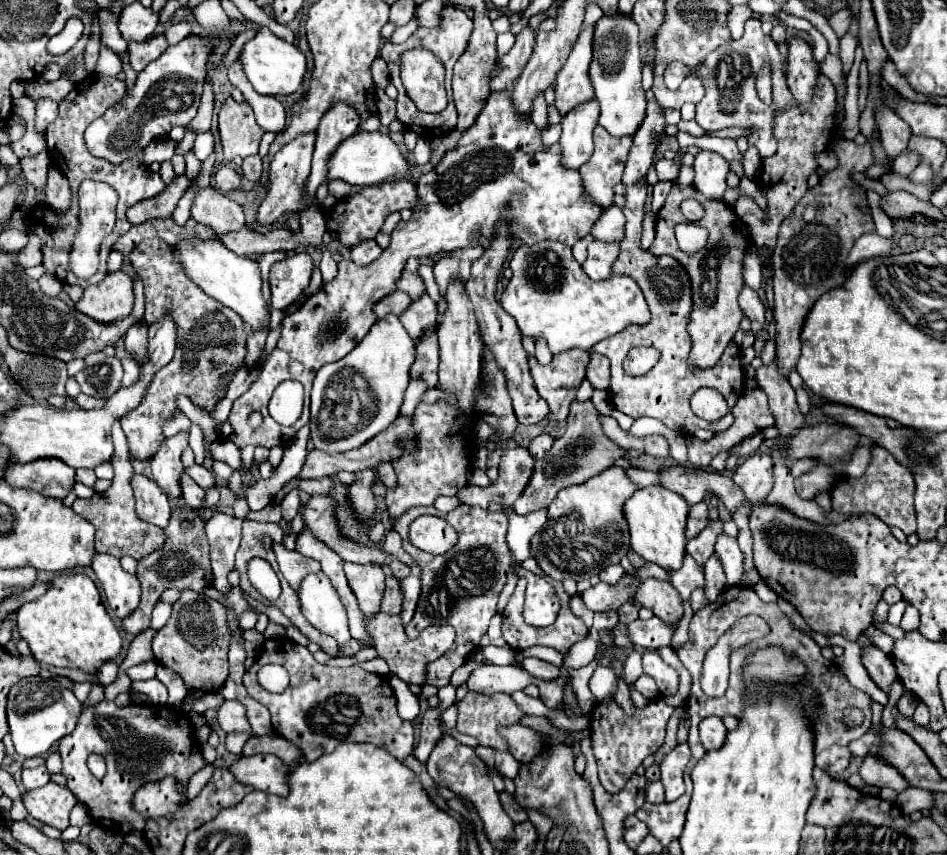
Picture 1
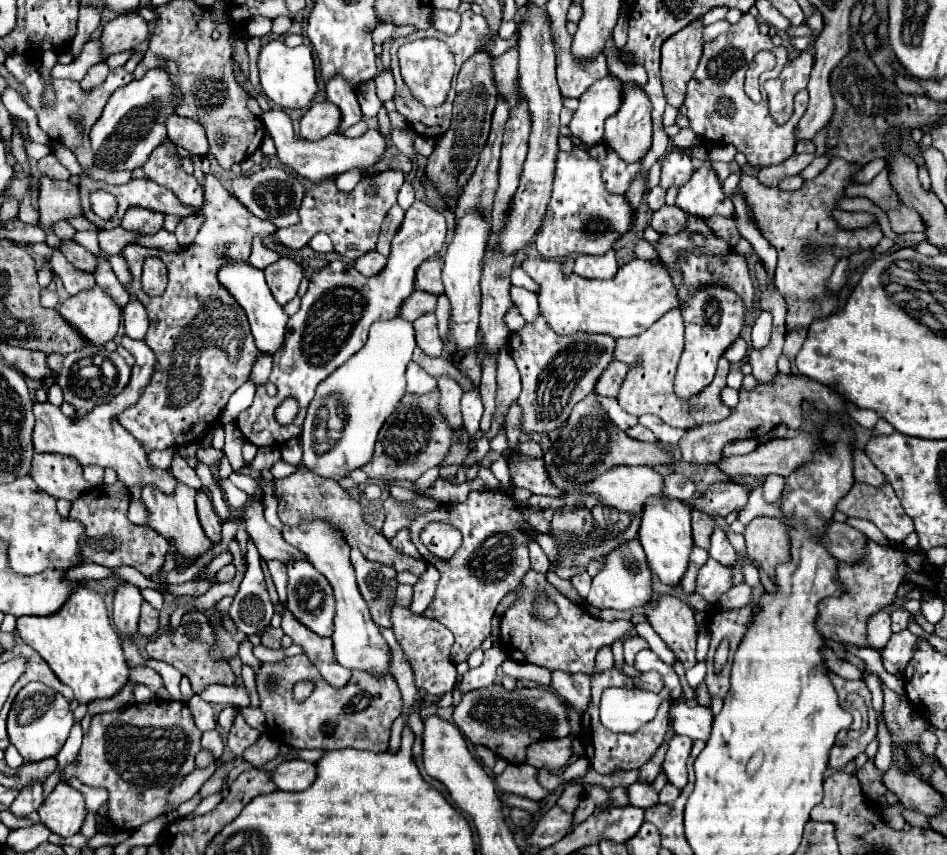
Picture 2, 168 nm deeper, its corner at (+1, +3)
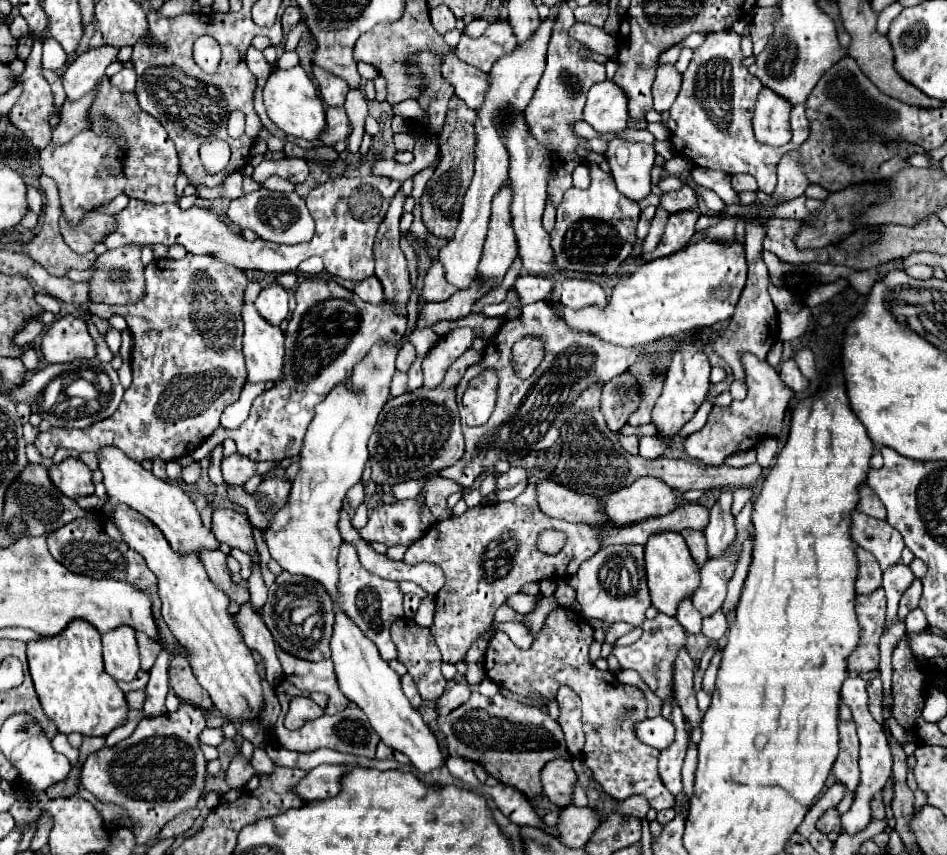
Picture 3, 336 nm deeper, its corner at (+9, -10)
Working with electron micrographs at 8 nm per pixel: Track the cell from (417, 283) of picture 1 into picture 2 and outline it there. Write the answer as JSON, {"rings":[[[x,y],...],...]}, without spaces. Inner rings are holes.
{"rings":[[[440,259],[424,261],[416,271],[414,287],[420,289],[420,291],[426,291],[426,293],[434,293],[434,295],[442,293],[444,285],[442,285],[442,279],[440,279],[440,271],[442,271],[442,261]]]}

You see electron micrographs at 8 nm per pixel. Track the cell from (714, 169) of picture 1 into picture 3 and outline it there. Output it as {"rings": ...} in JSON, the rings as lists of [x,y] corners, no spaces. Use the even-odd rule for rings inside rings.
{"rings":[[[676,212],[676,214],[672,214],[668,224],[666,224],[662,242],[656,246],[654,252],[644,254],[644,260],[654,262],[658,258],[672,256],[672,254],[684,250],[692,238],[692,234],[694,234],[694,224],[696,224],[698,216],[700,216],[698,212]]]}

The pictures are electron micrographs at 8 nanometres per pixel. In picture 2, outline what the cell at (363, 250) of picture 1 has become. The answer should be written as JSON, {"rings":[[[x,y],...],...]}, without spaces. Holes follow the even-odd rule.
{"rings":[[[368,251],[360,259],[354,261],[354,267],[366,277],[372,277],[372,275],[380,273],[380,269],[384,269],[384,265],[386,265],[386,257],[380,255],[378,251]]]}

